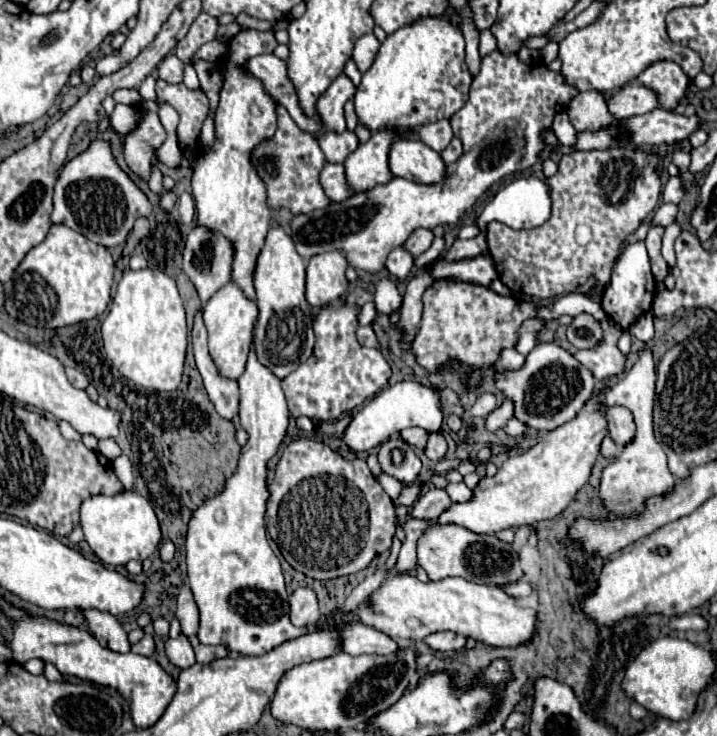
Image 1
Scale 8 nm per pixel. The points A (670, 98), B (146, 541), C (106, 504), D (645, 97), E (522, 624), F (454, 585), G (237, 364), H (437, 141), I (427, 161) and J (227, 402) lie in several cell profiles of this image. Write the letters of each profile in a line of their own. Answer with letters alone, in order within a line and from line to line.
A
B C
D
E F
G
H
I
J

